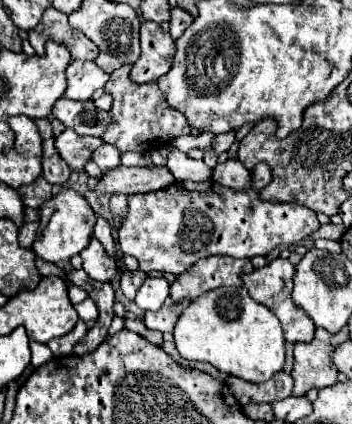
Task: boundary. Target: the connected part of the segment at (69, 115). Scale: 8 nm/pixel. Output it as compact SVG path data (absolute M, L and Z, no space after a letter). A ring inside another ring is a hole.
M62 97L52 109L52 117L64 123L64 127L74 129L78 135L100 137L110 121L110 113L94 107L92 101L70 101Z

